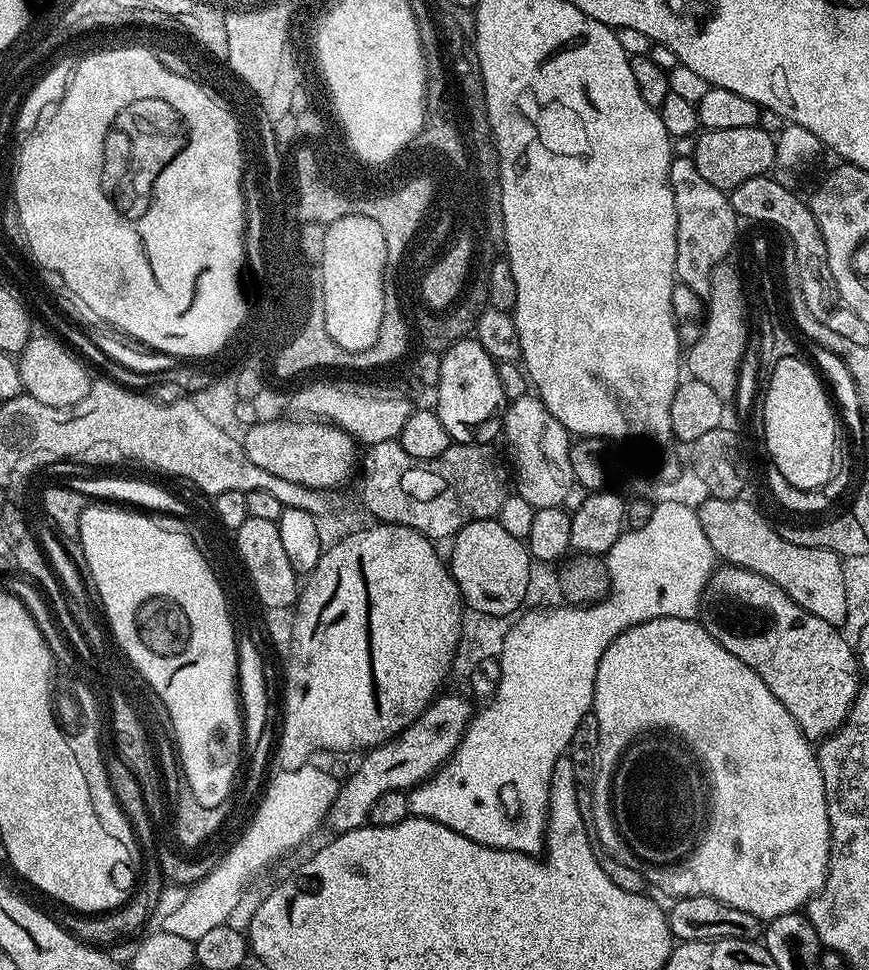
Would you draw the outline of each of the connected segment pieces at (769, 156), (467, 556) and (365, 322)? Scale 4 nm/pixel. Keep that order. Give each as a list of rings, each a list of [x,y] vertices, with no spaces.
[[[738,126],[738,130],[709,128],[701,131],[695,137],[694,143],[696,149],[691,149],[690,155],[702,173],[702,178],[706,178],[710,186],[718,186],[726,193],[731,193],[733,188],[742,186],[742,182],[750,182],[750,178],[769,175],[776,163],[776,136],[760,127]]]
[[[493,518],[462,526],[451,544],[450,571],[460,591],[460,599],[469,609],[501,618],[521,611],[520,604],[523,605],[527,598],[526,588],[533,562],[525,541],[502,530],[499,519]]]
[[[348,216],[329,223],[325,230],[325,246],[322,251],[322,286],[325,292],[326,330],[334,342],[345,352],[364,352],[378,338],[384,313],[384,268],[387,266],[386,238],[382,238],[382,226],[369,216]]]

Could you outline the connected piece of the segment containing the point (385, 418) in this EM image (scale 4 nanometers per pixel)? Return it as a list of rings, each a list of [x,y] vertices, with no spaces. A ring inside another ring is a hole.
[[[332,380],[329,384],[312,384],[309,388],[294,393],[288,408],[293,417],[335,424],[361,445],[371,446],[397,439],[402,426],[406,426],[406,418],[410,418],[414,410],[414,404],[402,393],[379,388],[376,384],[351,384],[348,380]]]

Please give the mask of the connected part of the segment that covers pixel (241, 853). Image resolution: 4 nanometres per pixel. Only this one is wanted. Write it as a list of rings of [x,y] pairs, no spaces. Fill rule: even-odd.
[[[315,768],[304,769],[301,772],[288,773],[276,780],[275,783],[267,781],[264,797],[252,816],[252,821],[244,828],[244,833],[228,848],[228,853],[219,861],[213,863],[212,869],[204,878],[196,883],[196,892],[192,893],[191,899],[184,905],[180,912],[176,912],[171,920],[167,920],[167,932],[178,934],[178,938],[186,938],[195,942],[214,926],[222,926],[229,923],[233,918],[232,911],[240,904],[240,895],[248,888],[248,883],[255,878],[259,872],[264,872],[275,860],[280,860],[291,848],[296,848],[319,824],[322,818],[327,817],[334,798],[338,798],[341,782],[333,782],[328,779],[326,772],[317,771]]]

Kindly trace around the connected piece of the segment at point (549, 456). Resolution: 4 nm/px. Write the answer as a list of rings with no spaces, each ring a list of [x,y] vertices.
[[[534,394],[511,401],[505,407],[502,438],[510,454],[510,468],[515,493],[533,508],[557,508],[564,503],[574,482],[570,468],[570,434]]]

